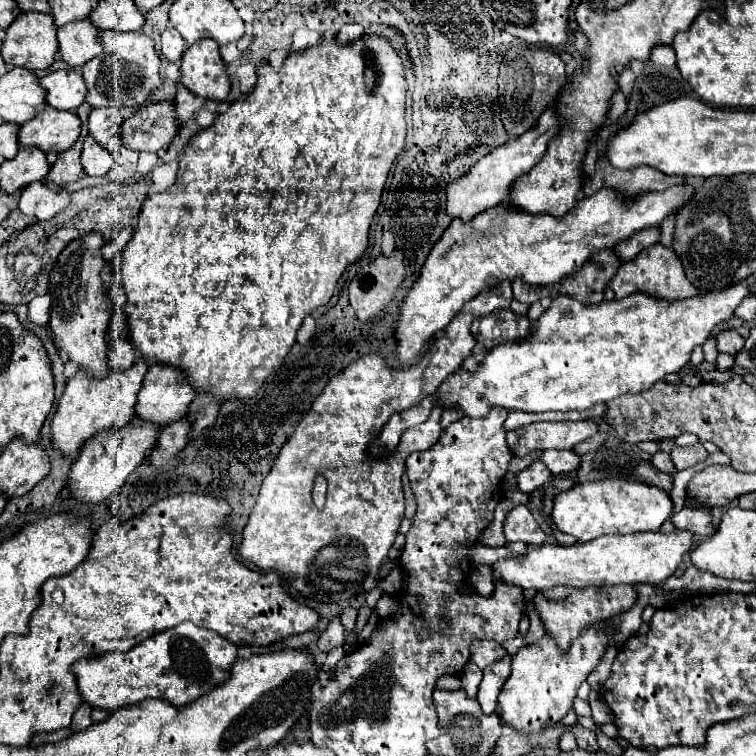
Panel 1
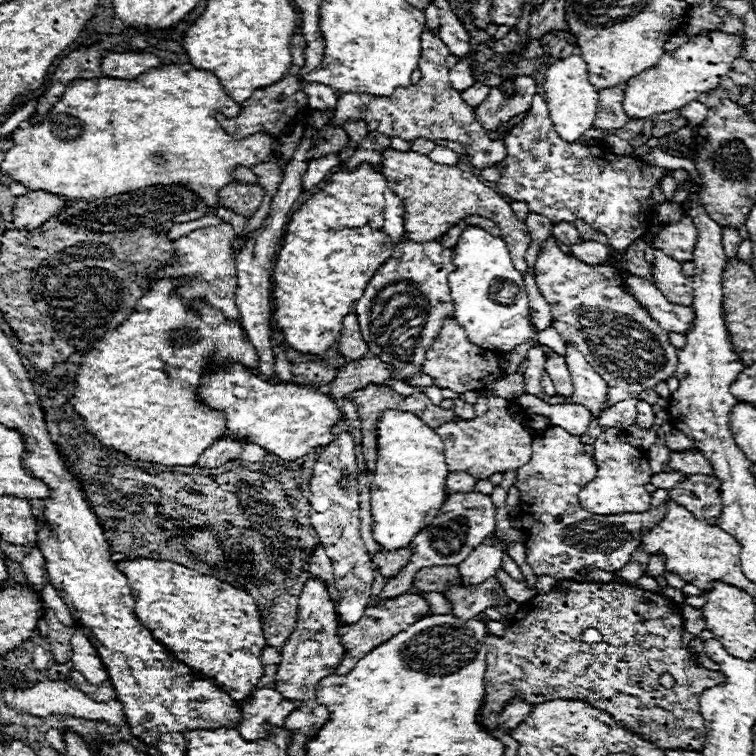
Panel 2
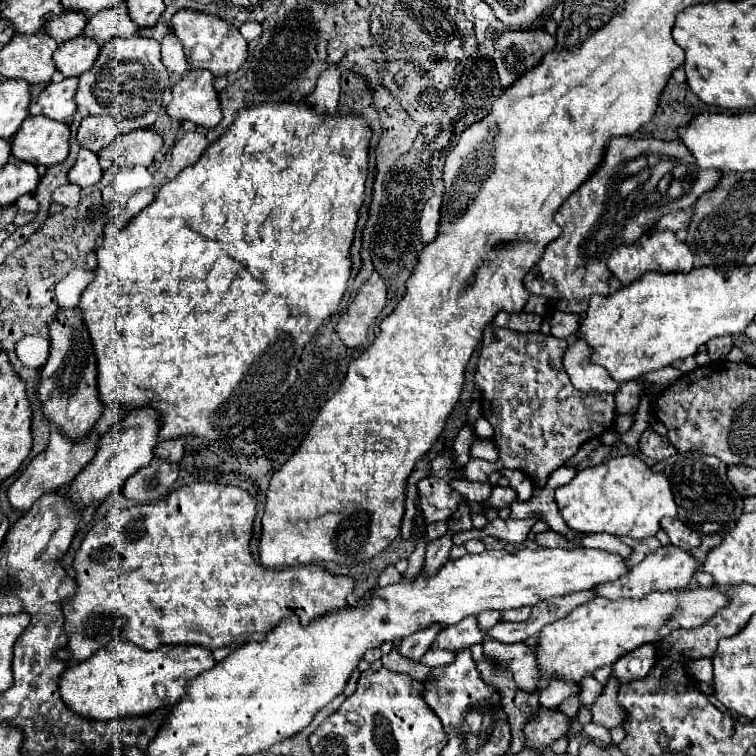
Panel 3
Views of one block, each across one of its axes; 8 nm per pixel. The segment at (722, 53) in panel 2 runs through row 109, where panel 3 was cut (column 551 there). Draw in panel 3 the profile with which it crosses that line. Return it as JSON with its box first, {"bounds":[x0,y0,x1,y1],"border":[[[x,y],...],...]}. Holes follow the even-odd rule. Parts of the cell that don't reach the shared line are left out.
{"bounds":[530,586,726,684],"border":[[[718,586],[686,588],[670,592],[650,592],[642,600],[594,598],[574,608],[566,618],[542,628],[538,642],[530,648],[536,654],[540,676],[580,684],[586,674],[602,666],[612,666],[620,656],[642,644],[654,644],[668,636],[674,628],[696,628],[716,614],[726,602],[726,594]]]}

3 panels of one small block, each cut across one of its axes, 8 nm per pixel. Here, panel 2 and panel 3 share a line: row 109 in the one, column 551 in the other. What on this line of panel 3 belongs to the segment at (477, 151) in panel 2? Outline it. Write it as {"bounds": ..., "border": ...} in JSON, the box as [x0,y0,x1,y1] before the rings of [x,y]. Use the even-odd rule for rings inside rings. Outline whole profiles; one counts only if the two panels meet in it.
{"bounds":[464,326,616,486],"border":[[[486,326],[484,330],[484,340],[482,340],[482,352],[480,352],[480,362],[478,362],[478,370],[476,370],[476,384],[480,386],[482,390],[482,416],[494,426],[494,442],[496,442],[496,448],[498,448],[498,462],[487,461],[473,461],[470,459],[468,464],[464,466],[464,474],[468,480],[478,480],[478,482],[488,482],[489,476],[495,472],[504,468],[516,468],[516,470],[522,470],[524,474],[528,474],[538,486],[544,486],[548,476],[560,468],[568,458],[572,458],[576,454],[576,450],[592,440],[592,438],[598,438],[600,434],[604,434],[608,428],[614,426],[614,418],[616,418],[616,412],[614,412],[614,394],[580,394],[578,390],[572,388],[572,382],[568,378],[568,374],[564,374],[564,364],[560,362],[560,358],[564,358],[564,350],[568,348],[568,342],[566,340],[560,340],[560,338],[554,338],[550,334],[542,334],[542,332],[532,332],[532,334],[522,334],[522,332],[514,332],[514,330],[506,330],[506,328],[494,328],[494,326]]]}

